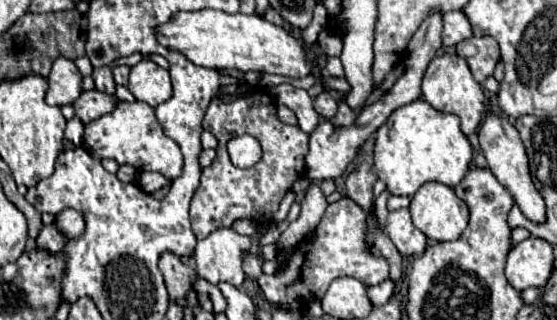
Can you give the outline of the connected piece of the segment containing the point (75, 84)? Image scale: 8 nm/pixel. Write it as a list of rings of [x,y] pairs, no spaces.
[[[57,58],[53,62],[51,74],[49,74],[49,90],[47,90],[47,104],[51,106],[63,106],[73,104],[81,90],[81,72],[77,70],[75,62],[69,58]]]

